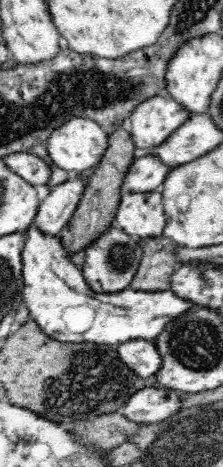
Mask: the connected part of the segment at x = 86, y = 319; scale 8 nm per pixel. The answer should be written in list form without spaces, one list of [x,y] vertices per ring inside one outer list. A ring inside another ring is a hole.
[[[33,223],[25,232],[25,246],[22,249],[22,290],[23,304],[29,309],[30,318],[35,320],[41,330],[53,338],[65,342],[88,342],[118,346],[129,339],[155,339],[165,332],[169,322],[177,320],[187,312],[205,307],[197,305],[191,299],[180,297],[173,289],[140,291],[130,286],[119,292],[100,293],[87,283],[82,271],[77,268],[62,248],[62,241],[57,235],[41,231]]]

